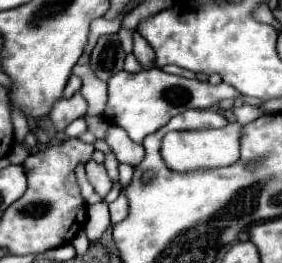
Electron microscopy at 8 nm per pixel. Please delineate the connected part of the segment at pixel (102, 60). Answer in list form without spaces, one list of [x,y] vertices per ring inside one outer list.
[[[117,34],[101,36],[91,52],[91,70],[99,80],[107,82],[113,74],[123,70],[123,60],[125,60],[125,52],[121,50]]]

